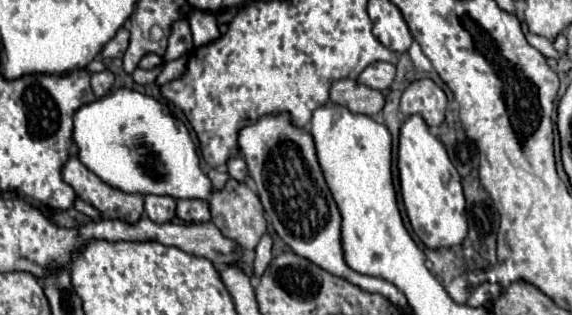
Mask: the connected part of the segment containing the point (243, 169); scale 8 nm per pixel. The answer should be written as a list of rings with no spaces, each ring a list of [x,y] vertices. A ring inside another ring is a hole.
[[[235,155],[235,157],[229,159],[227,169],[229,169],[229,175],[231,175],[233,179],[245,181],[245,177],[247,177],[247,165],[245,165],[245,161],[243,161],[239,155]]]

